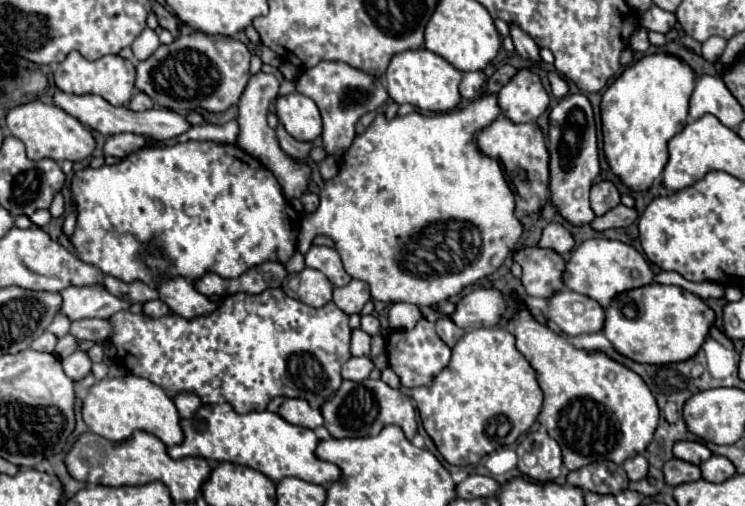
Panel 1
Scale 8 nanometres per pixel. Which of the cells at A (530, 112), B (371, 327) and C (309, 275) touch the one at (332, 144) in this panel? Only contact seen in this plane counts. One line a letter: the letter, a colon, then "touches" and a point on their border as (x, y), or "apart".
A: apart
B: apart
C: apart

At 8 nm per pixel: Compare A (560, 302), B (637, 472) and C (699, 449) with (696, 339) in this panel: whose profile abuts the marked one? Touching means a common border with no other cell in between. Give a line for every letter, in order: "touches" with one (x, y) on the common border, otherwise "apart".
A: touches (603, 319)
B: apart
C: apart

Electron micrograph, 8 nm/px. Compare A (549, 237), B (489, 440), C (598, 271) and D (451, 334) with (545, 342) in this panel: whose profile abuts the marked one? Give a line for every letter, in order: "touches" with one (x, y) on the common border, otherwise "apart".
A: apart
B: touches (532, 368)
C: apart
D: apart

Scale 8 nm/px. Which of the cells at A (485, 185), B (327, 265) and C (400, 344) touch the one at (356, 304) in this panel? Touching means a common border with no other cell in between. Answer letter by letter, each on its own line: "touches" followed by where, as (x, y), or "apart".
A: touches (367, 285)
B: touches (344, 285)
C: apart

